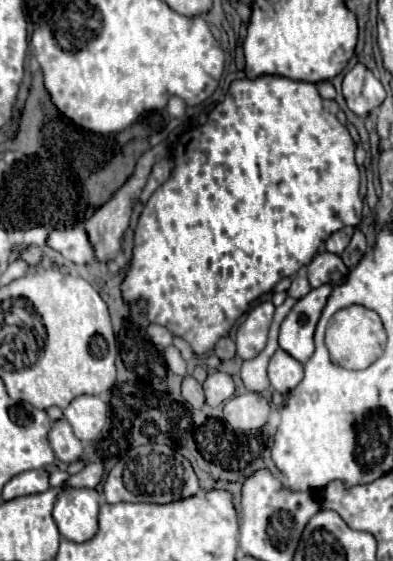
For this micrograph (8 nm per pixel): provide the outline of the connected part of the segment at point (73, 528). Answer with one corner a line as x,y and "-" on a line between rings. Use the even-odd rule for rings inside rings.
63,487
53,505
53,519
59,533
75,543
89,541
97,533
99,499
95,489

